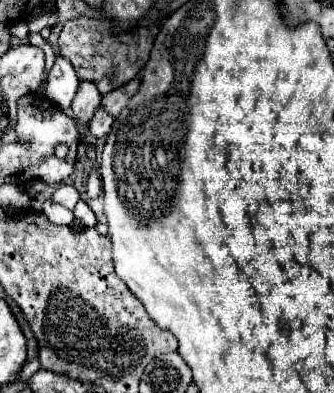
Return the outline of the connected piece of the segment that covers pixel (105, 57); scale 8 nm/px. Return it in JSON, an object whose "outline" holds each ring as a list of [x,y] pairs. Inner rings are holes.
{"outline":[[[77,18],[63,26],[59,36],[59,54],[67,58],[79,80],[91,80],[97,90],[105,96],[111,90],[127,84],[133,76],[137,76],[149,60],[151,46],[159,26],[139,26],[125,34],[113,34],[109,20],[95,20],[95,18]]]}

